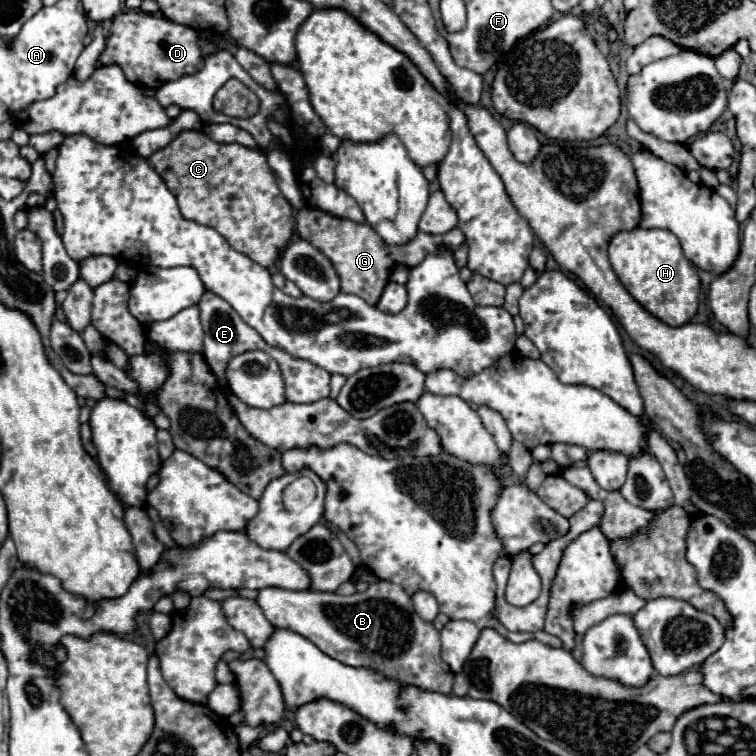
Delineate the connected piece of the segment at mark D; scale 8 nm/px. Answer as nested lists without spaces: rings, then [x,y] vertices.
[[[142,11],[118,13],[112,19],[110,35],[106,39],[106,51],[100,55],[102,65],[116,63],[128,81],[158,89],[162,83],[180,79],[182,75],[196,73],[202,65],[202,53],[198,45],[198,33],[186,25],[172,23],[170,19],[148,15]]]

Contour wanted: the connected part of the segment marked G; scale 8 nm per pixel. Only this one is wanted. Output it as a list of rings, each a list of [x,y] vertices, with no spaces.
[[[302,207],[296,213],[296,231],[302,239],[310,241],[332,261],[334,269],[338,271],[340,287],[344,293],[354,293],[372,305],[380,301],[384,287],[390,281],[390,273],[396,265],[416,267],[428,253],[436,251],[438,245],[456,249],[458,245],[464,243],[464,233],[456,227],[444,235],[430,235],[418,231],[406,245],[386,245],[368,223],[354,223],[350,219],[332,217],[316,207]]]

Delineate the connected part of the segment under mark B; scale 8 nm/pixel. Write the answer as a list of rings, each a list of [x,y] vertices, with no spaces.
[[[378,581],[378,583],[372,583],[368,591],[354,593],[348,597],[342,597],[338,593],[324,593],[324,591],[288,591],[278,587],[264,587],[258,591],[256,603],[260,605],[266,619],[274,627],[290,629],[308,637],[326,655],[346,665],[374,667],[378,671],[384,671],[384,675],[398,679],[404,685],[416,685],[426,691],[452,693],[454,673],[440,657],[440,633],[434,629],[432,623],[424,623],[418,617],[418,613],[412,607],[410,595],[400,585]]]

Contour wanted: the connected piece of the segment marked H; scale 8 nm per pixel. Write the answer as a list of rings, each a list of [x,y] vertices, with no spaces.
[[[636,227],[614,235],[608,245],[608,255],[620,283],[646,311],[670,327],[680,327],[692,321],[698,311],[700,277],[696,267],[684,257],[674,233],[666,229]]]

